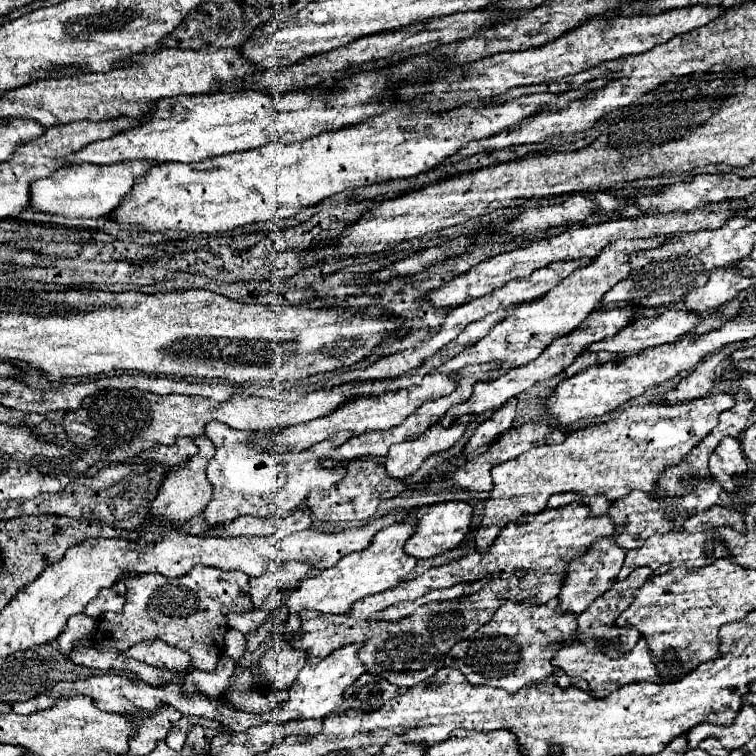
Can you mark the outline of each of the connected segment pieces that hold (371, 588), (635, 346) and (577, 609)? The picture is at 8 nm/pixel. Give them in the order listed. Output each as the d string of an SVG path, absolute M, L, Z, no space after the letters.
M399 521L399 525L389 525L387 529L381 529L379 533L375 533L367 549L349 553L335 567L303 579L286 602L288 610L307 609L343 615L353 607L355 601L399 585L417 563L415 557L407 557L407 553L403 551L411 533L415 533L415 521Z
M669 309L669 311L663 311L659 315L653 315L653 317L643 317L639 321L635 321L633 325L625 327L623 331L619 331L615 337L607 337L599 343L593 343L587 347L587 351L593 351L593 353L599 353L599 351L609 351L609 353L617 353L617 355L637 355L645 349L651 349L651 347L659 347L659 345L665 345L665 343L673 343L675 339L679 339L681 335L685 333L691 333L695 329L695 325L699 323L701 315L695 313L695 311L687 311L687 309Z
M601 539L599 543L595 543L595 549L591 547L585 555L581 555L573 563L569 563L567 581L565 581L561 595L559 595L559 609L563 613L581 615L591 601L595 601L597 597L601 597L603 593L607 593L613 587L623 559L625 559L625 549L615 545L611 539L607 539L607 541Z

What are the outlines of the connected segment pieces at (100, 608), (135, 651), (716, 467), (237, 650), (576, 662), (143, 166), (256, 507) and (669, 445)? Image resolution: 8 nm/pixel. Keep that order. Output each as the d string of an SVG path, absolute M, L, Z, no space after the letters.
M119 581L119 583L115 583L109 589L101 589L99 591L99 597L95 597L85 607L85 615L99 619L107 611L113 611L113 613L123 611L123 605L125 605L125 581Z
M159 639L139 641L131 649L127 649L125 655L133 657L137 661L143 661L147 665L169 669L169 671L175 671L175 673L181 673L181 675L191 671L191 657L185 651L181 651L173 645L167 645Z
M725 437L709 459L709 469L729 495L735 495L735 477L747 477L747 459L735 437Z
M229 629L224 636L225 655L231 657L235 663L241 659L243 651L247 649L247 641L236 629Z
M577 633L575 641L573 643L567 643L563 645L555 655L553 655L553 665L561 671L565 671L567 675L573 675L573 677L583 677L587 679L587 683L591 685L591 695L595 697L605 697L609 695L611 691L615 691L617 687L625 685L625 683L633 683L633 681L651 681L651 683L667 683L667 677L661 677L659 675L659 669L657 665L653 663L653 657L647 649L647 643L643 639L639 639L639 643L623 653L623 657L619 659L609 659L609 655L606 655L600 645L591 645L589 643L589 635L585 633Z
M123 161L115 165L67 165L51 173L49 177L41 177L41 181L31 181L31 209L51 213L51 215L63 215L63 217L103 217L109 215L123 197L131 191L135 177L143 175L153 163L149 161Z
M209 421L205 435L211 439L211 443L215 445L217 453L215 457L209 461L207 465L207 479L213 483L213 499L209 501L207 509L205 509L205 519L209 525L221 525L221 523L229 523L235 517L241 515L253 515L253 517L287 517L291 515L297 507L303 505L303 501L307 499L309 491L313 489L329 489L331 485L335 485L341 477L343 477L343 469L347 469L347 463L339 463L333 467L323 467L321 459L325 455L275 455L275 453L263 453L257 449L251 449L251 437L263 437L267 433L279 433L283 429L261 429L261 431L235 431L231 427L227 427L225 423L219 421Z
M717 393L703 399L693 399L677 405L643 405L627 407L615 419L579 429L567 435L559 445L533 447L527 453L493 467L493 491L485 501L485 517L477 531L477 551L487 551L507 523L517 523L517 509L527 513L539 513L547 507L547 499L555 493L581 493L581 495L605 495L609 501L617 501L627 493L639 489L643 493L655 493L655 485L669 465L681 463L681 459L717 425L719 415L735 405L731 393Z

